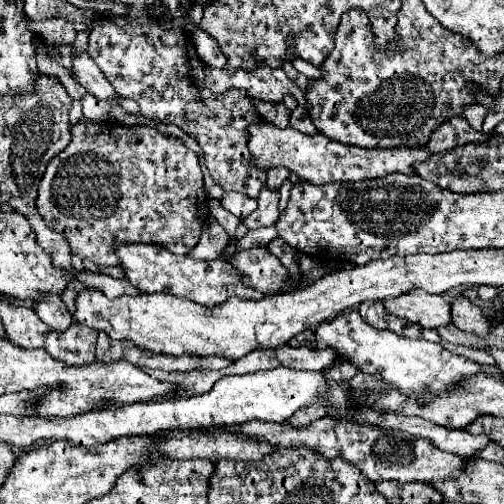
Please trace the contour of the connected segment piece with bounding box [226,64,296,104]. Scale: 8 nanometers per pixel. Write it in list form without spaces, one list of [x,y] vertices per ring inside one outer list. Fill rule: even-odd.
[[[264,64],[250,72],[238,72],[238,76],[226,76],[226,82],[230,84],[230,88],[244,88],[252,98],[260,98],[272,104],[280,104],[284,94],[290,92],[288,86],[296,86],[284,74],[284,70],[278,68],[274,72],[274,68],[266,68]]]

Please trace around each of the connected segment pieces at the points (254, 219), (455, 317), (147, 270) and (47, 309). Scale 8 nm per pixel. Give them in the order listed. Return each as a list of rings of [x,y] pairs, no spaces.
[[[262,188],[260,196],[258,196],[258,210],[254,210],[250,216],[246,216],[244,224],[250,230],[262,228],[262,226],[272,226],[280,216],[278,200],[280,200],[280,192],[278,190]]]
[[[456,298],[452,302],[452,324],[458,330],[470,332],[474,336],[488,336],[488,332],[492,328],[492,324],[484,316],[484,312],[466,298]]]
[[[114,244],[112,252],[118,256],[118,268],[122,268],[124,278],[140,288],[142,292],[154,294],[154,292],[166,292],[174,294],[178,298],[186,298],[204,306],[216,306],[226,302],[232,296],[238,298],[250,298],[250,300],[260,300],[264,294],[244,286],[240,280],[240,274],[232,270],[222,258],[216,260],[196,260],[188,254],[178,256],[172,254],[168,248],[162,248],[160,244]]]
[[[50,294],[50,296],[42,298],[34,310],[40,316],[40,320],[46,322],[56,332],[64,332],[72,324],[70,312],[66,310],[66,306],[64,306],[64,302],[62,302],[60,296],[52,296]]]

